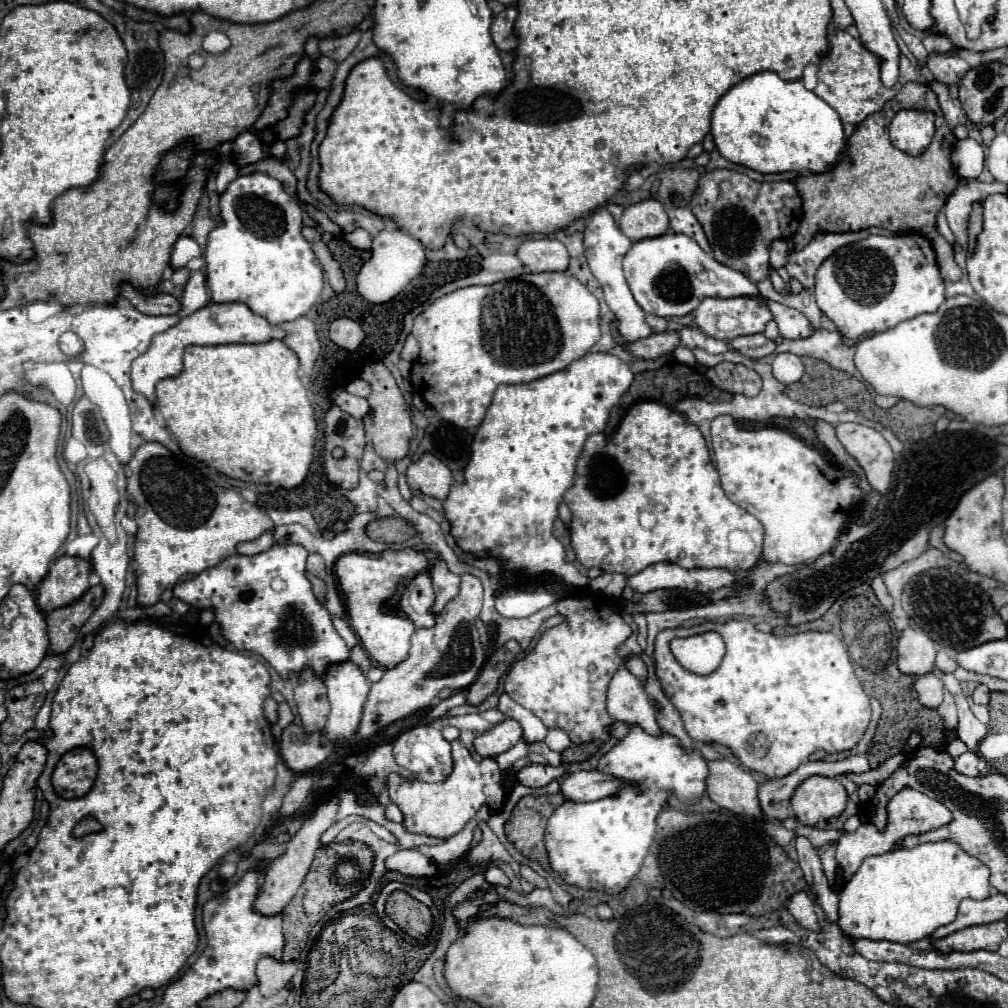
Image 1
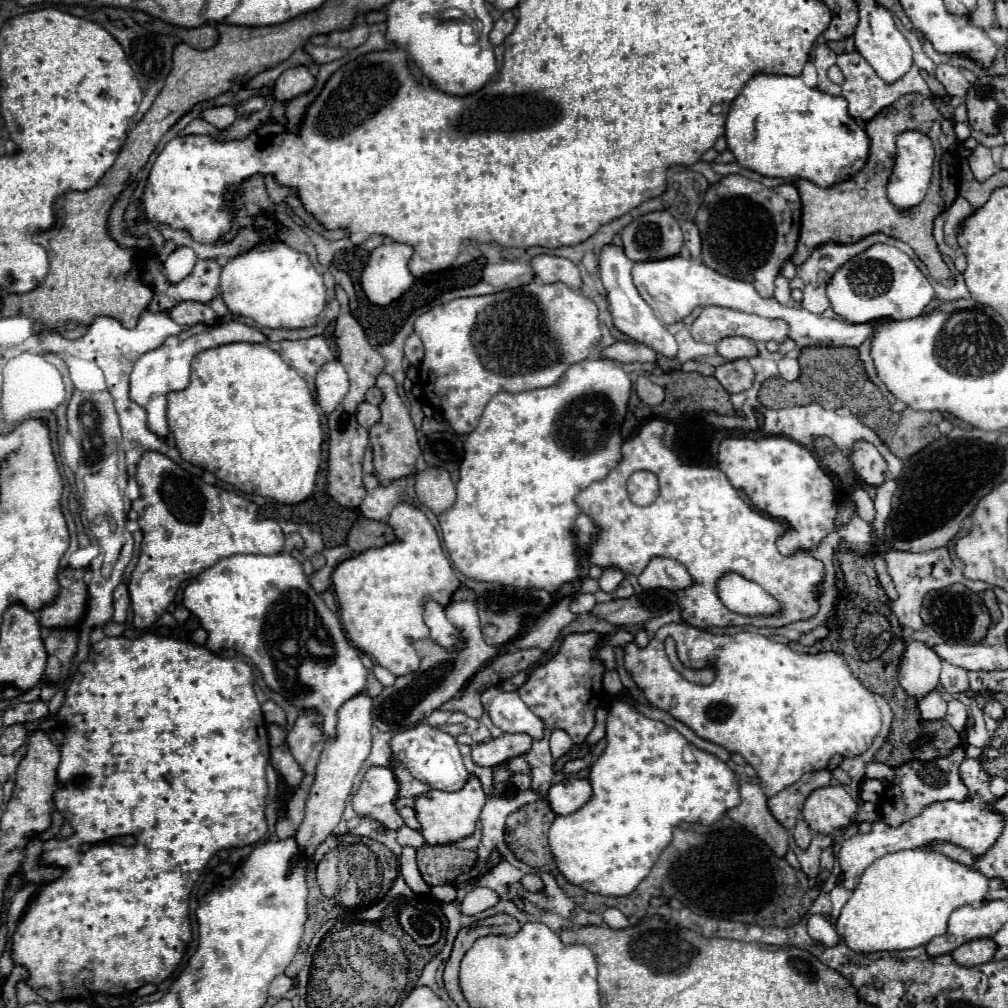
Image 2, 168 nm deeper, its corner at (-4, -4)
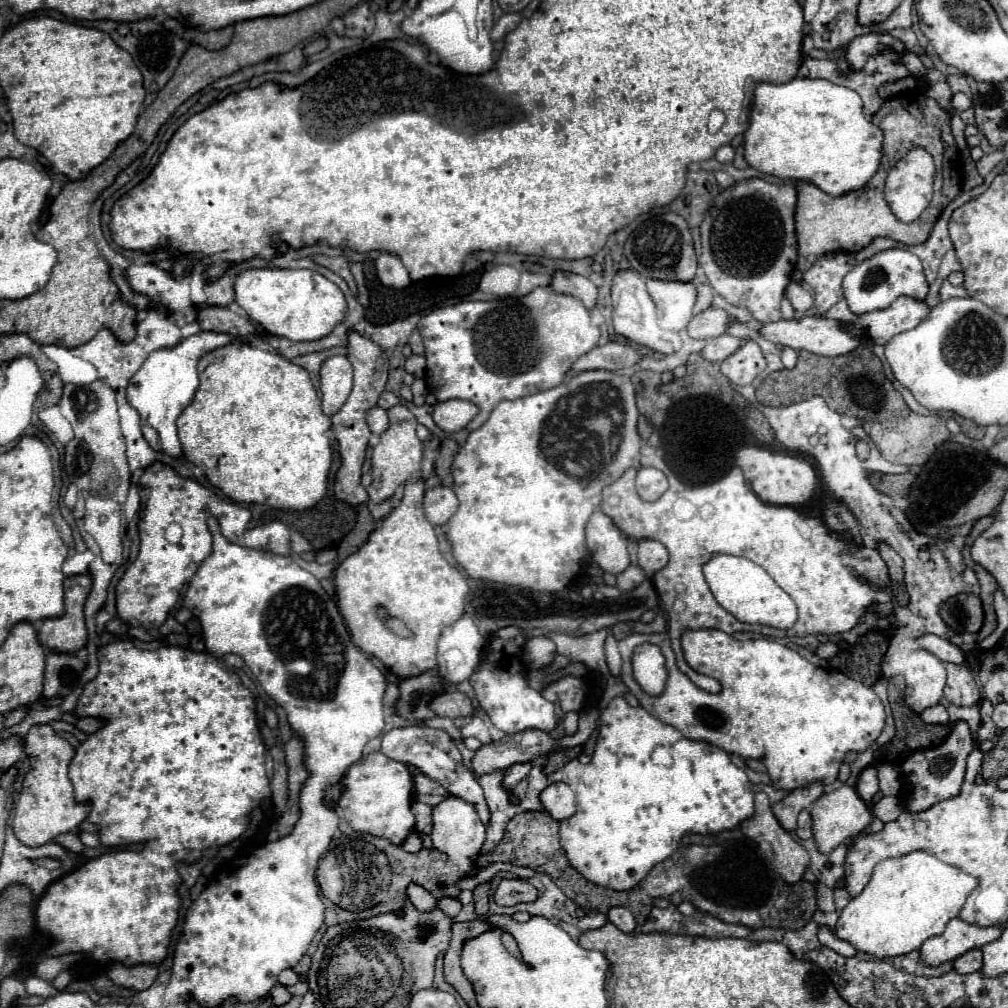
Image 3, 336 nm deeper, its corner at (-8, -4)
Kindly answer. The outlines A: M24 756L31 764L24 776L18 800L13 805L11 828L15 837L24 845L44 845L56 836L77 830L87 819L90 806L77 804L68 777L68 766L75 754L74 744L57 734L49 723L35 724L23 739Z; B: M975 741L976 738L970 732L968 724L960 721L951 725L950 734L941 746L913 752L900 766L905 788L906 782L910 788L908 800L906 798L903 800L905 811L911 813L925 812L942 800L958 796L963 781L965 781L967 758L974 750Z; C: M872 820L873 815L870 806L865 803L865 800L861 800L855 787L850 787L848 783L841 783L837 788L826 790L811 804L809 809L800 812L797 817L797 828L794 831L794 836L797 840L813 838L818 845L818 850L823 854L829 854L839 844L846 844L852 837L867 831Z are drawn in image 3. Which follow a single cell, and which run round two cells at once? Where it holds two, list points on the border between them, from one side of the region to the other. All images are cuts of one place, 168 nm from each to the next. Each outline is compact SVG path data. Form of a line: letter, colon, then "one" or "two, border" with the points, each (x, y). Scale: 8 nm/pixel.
A: one
B: one
C: two, border (809, 809), (810, 823), (813, 837)

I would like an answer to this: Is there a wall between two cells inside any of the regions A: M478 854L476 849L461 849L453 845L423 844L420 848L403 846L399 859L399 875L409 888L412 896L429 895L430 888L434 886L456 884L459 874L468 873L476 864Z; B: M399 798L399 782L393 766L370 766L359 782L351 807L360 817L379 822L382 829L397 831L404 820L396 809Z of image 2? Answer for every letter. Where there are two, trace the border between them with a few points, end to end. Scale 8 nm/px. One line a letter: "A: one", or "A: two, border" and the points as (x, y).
A: two, border (417, 849), (416, 864), (419, 874), (431, 886)
B: one

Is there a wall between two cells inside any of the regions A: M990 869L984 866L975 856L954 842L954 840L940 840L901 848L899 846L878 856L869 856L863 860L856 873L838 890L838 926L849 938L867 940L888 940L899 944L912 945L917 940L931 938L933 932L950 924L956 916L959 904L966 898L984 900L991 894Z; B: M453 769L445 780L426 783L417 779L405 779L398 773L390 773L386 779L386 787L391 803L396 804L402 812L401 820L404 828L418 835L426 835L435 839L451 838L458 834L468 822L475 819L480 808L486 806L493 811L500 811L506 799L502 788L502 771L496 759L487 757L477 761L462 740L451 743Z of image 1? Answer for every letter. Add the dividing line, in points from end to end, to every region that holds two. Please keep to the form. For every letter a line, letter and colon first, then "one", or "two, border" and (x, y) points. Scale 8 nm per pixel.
A: one
B: one

